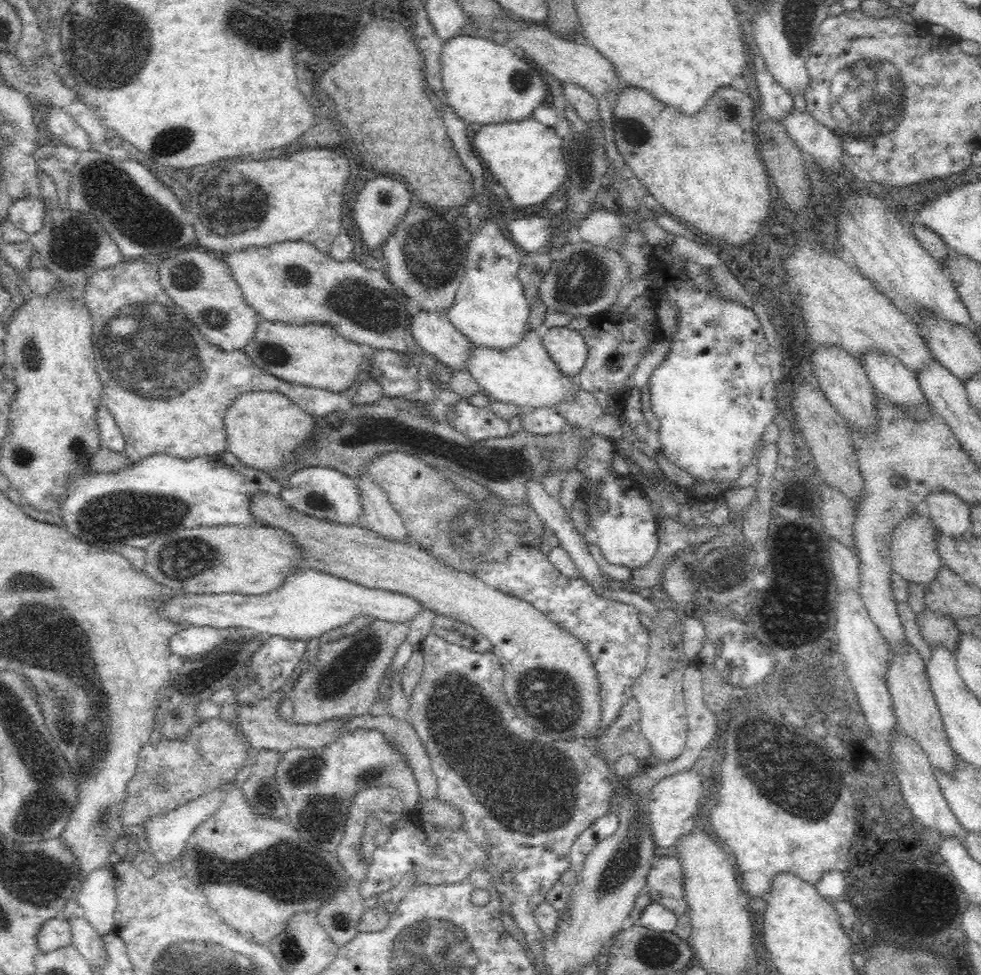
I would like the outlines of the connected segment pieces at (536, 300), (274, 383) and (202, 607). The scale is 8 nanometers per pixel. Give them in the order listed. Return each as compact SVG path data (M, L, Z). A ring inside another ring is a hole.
M526 252L520 260L518 268L518 280L524 288L526 302L530 306L530 318L528 318L528 328L536 330L544 320L546 320L546 304L540 300L540 282L546 276L550 264L552 264L550 252Z
M124 260L118 266L96 270L86 280L82 298L92 316L94 366L104 388L100 406L106 406L116 420L126 440L124 454L136 464L158 454L192 460L202 456L218 458L228 452L226 410L246 392L266 390L286 394L316 418L338 408L340 394L286 382L262 370L242 350L228 352L210 344L160 286L156 260ZM196 380L198 384L192 386Z
M296 570L288 574L286 582L266 594L186 594L166 598L158 608L158 614L170 622L178 622L184 628L190 626L212 626L212 628L230 628L242 626L252 628L262 636L280 636L292 640L318 640L324 632L350 624L358 616L368 616L386 622L412 622L420 612L432 610L420 600L394 594L386 590L364 588L354 582L346 582L326 572L318 570Z

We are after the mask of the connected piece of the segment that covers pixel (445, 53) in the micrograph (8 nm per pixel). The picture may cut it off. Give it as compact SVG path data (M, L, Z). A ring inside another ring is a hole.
M454 36L442 46L442 84L446 92L446 102L456 110L456 114L466 124L502 124L502 122L520 122L526 118L534 118L534 110L540 104L546 104L548 86L538 76L538 68L524 60L518 50L510 46L500 46L496 40L486 40L478 36Z

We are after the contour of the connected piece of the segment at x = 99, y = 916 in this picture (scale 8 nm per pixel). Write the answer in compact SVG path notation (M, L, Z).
M112 866L94 870L88 880L84 880L80 888L80 906L84 910L84 918L90 922L90 926L106 936L114 930L114 914L118 906L118 896L114 888L114 874Z

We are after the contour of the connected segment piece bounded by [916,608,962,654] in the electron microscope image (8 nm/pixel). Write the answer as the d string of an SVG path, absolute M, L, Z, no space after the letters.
M924 608L920 614L916 614L916 622L920 626L922 638L926 638L930 648L942 646L948 652L956 654L958 636L962 634L956 628L956 622L950 622L946 616L940 616L940 614L932 612L930 608Z

